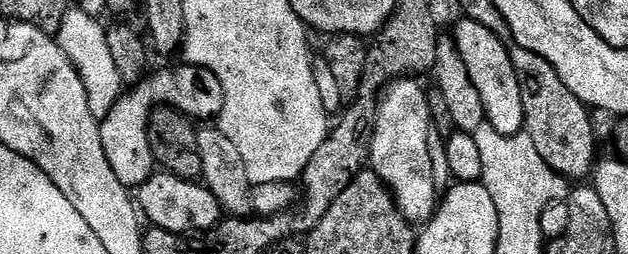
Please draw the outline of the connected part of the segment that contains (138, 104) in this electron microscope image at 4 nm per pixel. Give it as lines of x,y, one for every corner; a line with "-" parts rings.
184,62
181,65
181,68
168,68
165,72
153,71
145,75
139,84
129,87
121,95
110,114
106,114
106,118
100,121
102,150
106,150
106,162
110,162
110,170
114,170
118,182
122,182
126,189
139,190
153,176
154,159
148,128
155,109
176,109
196,122
215,121
224,109
222,82
218,82
216,75
209,68
197,64

